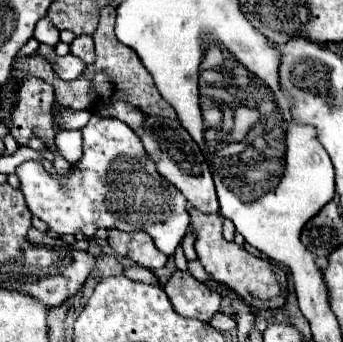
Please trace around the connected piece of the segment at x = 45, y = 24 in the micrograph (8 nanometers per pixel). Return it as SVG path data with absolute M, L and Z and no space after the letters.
M44 16L38 24L36 24L36 30L34 30L34 38L42 44L48 44L48 46L56 46L56 42L60 40L60 32L58 28L52 24L52 20L48 16Z

